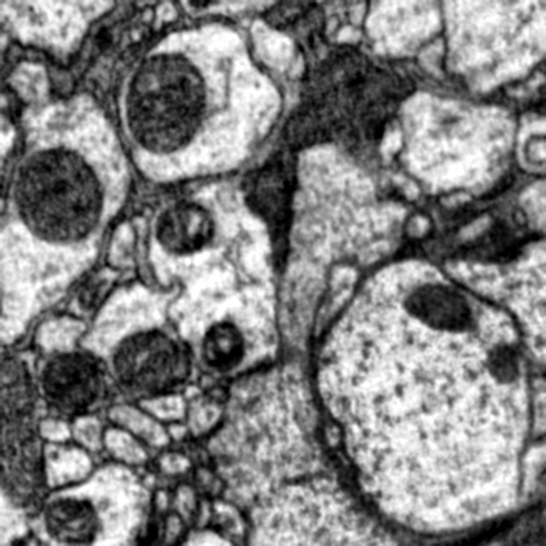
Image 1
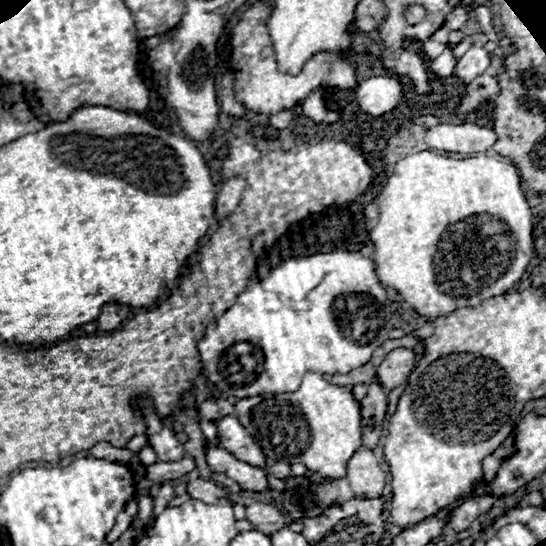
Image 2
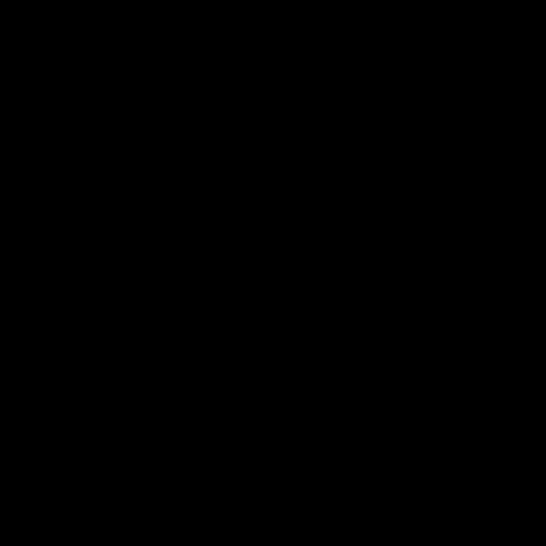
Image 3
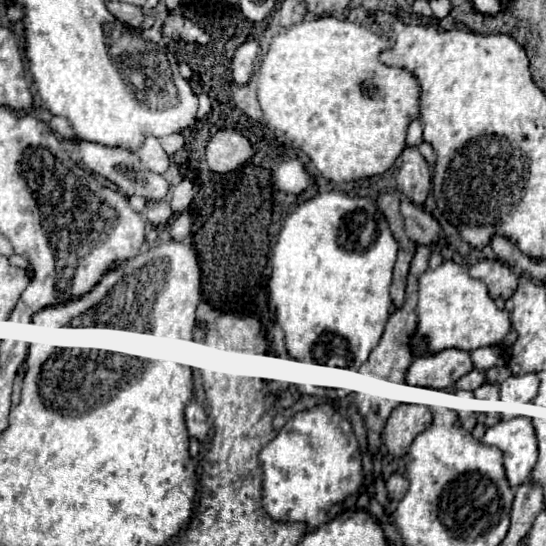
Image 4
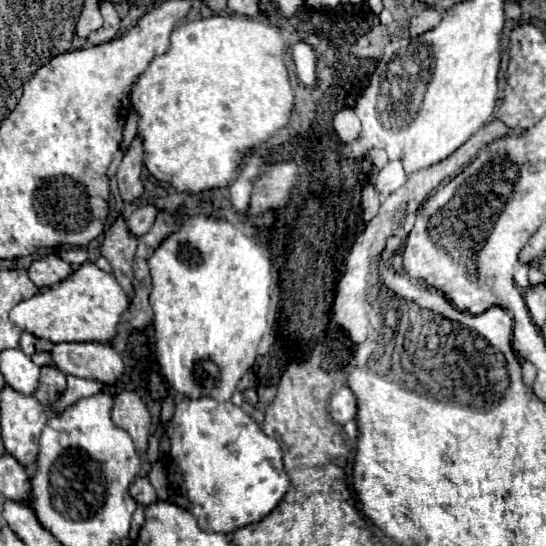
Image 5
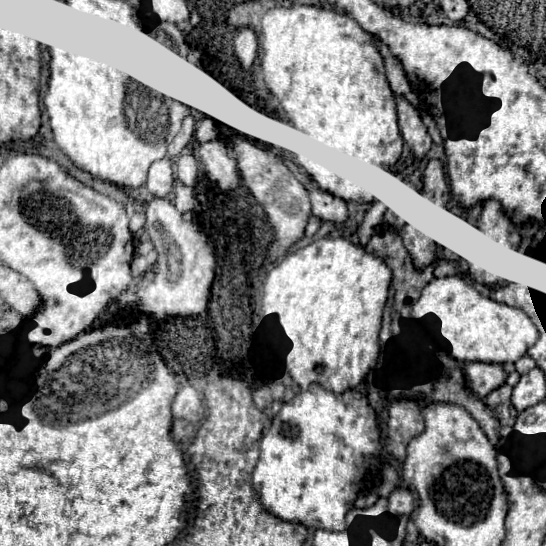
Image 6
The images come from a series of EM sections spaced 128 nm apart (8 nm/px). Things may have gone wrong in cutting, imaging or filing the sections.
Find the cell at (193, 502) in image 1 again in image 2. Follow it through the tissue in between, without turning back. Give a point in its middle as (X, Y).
(159, 472)

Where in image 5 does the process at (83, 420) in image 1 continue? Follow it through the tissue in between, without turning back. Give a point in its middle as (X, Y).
(52, 381)

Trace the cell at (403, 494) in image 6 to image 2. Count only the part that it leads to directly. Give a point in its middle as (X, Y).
(206, 491)

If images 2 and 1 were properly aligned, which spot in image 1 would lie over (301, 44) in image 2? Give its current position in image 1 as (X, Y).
(439, 113)

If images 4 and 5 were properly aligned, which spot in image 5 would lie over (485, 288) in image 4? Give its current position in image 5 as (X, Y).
(59, 289)

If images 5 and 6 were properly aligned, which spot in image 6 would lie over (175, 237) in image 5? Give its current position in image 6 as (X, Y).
(369, 246)

